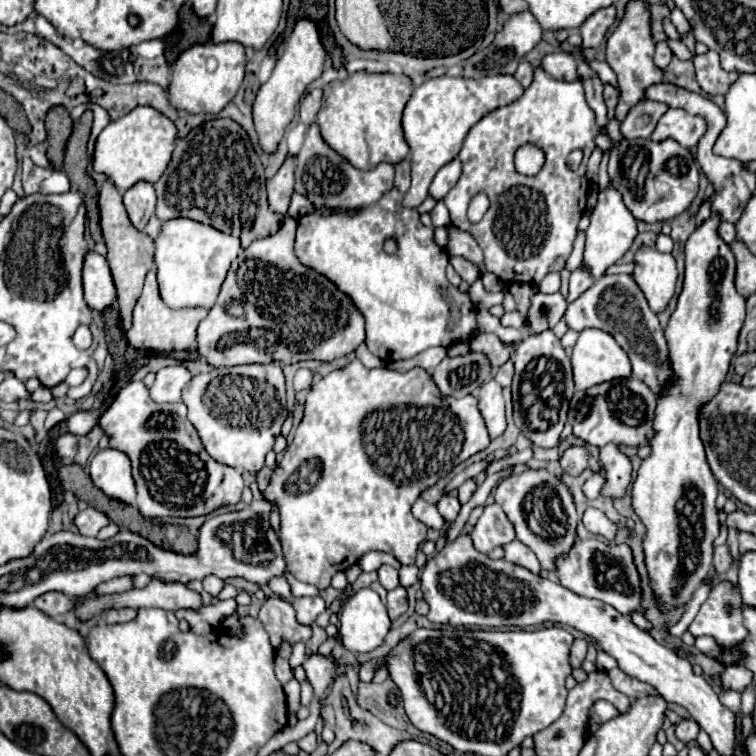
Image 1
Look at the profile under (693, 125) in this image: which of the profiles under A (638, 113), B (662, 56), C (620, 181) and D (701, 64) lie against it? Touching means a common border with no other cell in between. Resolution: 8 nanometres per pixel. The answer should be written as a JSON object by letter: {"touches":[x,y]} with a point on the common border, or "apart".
{"A":{"touches":[657,122]},"B":"apart","C":{"touches":[671,139]},"D":"apart"}

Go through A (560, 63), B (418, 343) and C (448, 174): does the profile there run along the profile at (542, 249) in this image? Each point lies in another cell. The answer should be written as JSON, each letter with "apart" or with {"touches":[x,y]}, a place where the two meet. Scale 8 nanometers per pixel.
{"A":{"touches":[556,77]},"B":"apart","C":{"touches":[457,180]}}

